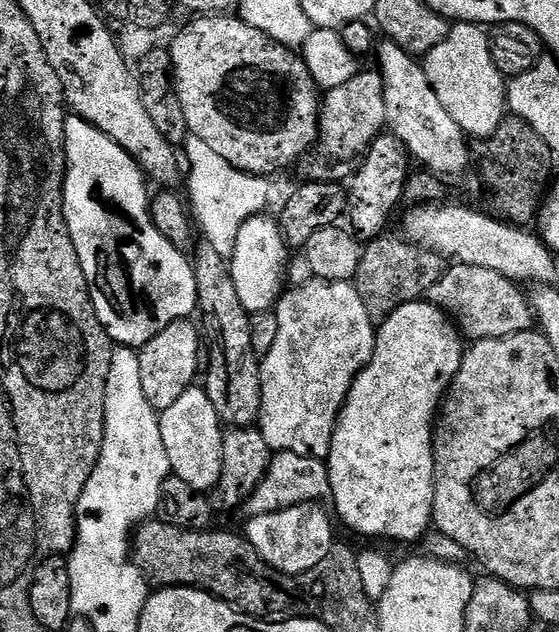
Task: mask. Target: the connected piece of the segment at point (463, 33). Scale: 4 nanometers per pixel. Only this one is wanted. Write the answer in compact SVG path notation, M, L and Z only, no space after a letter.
M456 23L449 28L446 39L423 58L424 74L438 95L442 107L450 111L454 123L469 138L496 136L506 116L506 78L494 67L488 34L481 26Z

